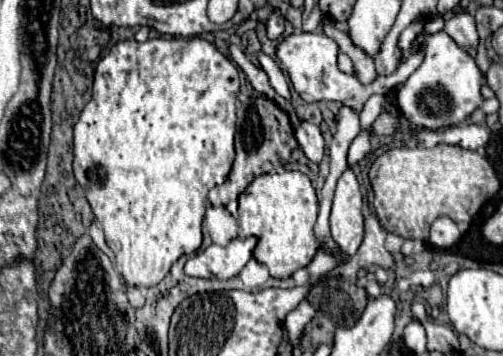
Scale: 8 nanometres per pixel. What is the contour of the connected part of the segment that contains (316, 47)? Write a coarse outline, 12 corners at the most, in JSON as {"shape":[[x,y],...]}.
{"shape":[[294,33],[278,61],[308,101],[340,101],[360,113],[424,61],[408,53],[386,77],[362,85],[338,69],[338,45],[324,33]]}

